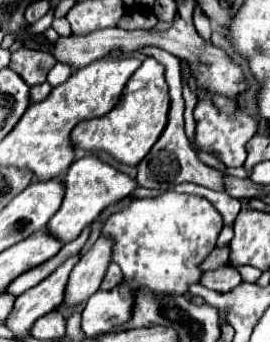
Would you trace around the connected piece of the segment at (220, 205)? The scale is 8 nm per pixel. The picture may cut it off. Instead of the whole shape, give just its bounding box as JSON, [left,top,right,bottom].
[174,182,240,226]

